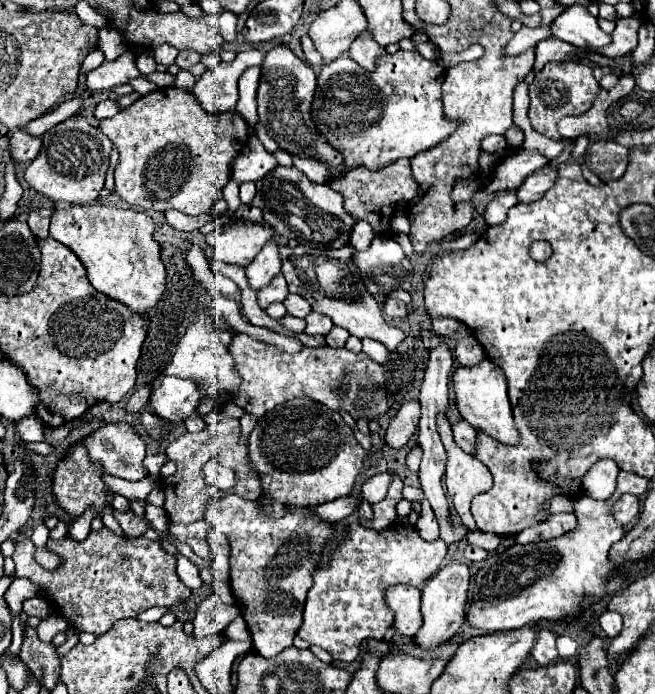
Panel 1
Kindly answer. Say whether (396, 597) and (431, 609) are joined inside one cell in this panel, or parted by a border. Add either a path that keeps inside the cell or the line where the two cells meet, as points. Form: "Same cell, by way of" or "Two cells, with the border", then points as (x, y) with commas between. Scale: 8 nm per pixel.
Two cells, with the border (413, 637), (416, 635), (416, 632), (418, 632), (418, 630), (422, 627), (423, 624), (423, 616), (421, 611), (421, 587)

